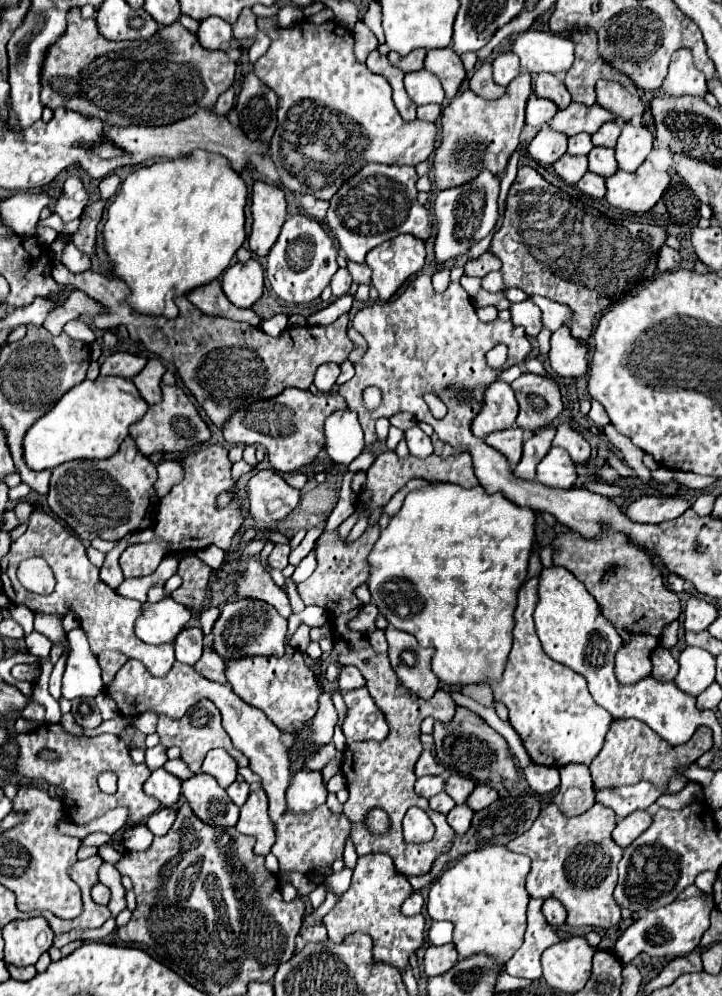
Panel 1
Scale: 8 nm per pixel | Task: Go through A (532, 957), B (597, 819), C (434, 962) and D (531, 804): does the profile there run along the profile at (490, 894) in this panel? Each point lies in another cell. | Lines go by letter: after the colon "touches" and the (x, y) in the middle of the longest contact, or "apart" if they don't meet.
A: touches (524, 932)
B: touches (529, 867)
C: touches (455, 949)
D: touches (465, 854)

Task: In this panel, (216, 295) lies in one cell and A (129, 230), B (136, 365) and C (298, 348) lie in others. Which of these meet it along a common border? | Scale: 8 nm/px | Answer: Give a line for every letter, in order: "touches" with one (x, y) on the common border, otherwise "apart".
A: touches (202, 285)
B: apart
C: touches (218, 315)

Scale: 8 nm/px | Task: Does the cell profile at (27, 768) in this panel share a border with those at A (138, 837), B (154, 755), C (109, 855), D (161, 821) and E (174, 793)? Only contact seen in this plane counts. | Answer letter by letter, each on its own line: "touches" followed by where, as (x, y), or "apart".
A: touches (134, 824)
B: touches (147, 766)
C: apart
D: touches (152, 813)
E: touches (149, 794)

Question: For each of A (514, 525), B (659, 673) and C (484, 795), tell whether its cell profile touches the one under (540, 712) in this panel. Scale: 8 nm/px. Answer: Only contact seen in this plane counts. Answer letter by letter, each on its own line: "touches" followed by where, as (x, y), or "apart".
A: touches (512, 639)
B: apart
C: apart

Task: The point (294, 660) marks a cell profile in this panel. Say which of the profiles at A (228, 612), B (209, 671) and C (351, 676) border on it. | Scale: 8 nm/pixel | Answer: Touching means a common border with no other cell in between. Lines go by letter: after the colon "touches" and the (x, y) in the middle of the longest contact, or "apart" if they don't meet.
A: touches (258, 655)
B: touches (224, 672)
C: apart

